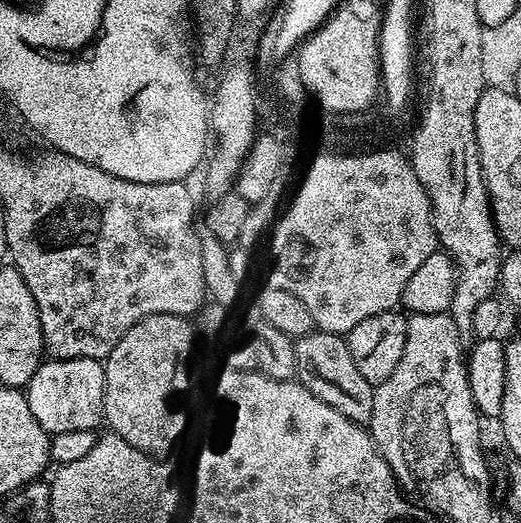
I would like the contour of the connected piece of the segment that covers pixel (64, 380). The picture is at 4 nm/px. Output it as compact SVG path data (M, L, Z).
M53 357L42 360L23 392L31 413L50 434L92 426L105 408L105 367L96 357Z

